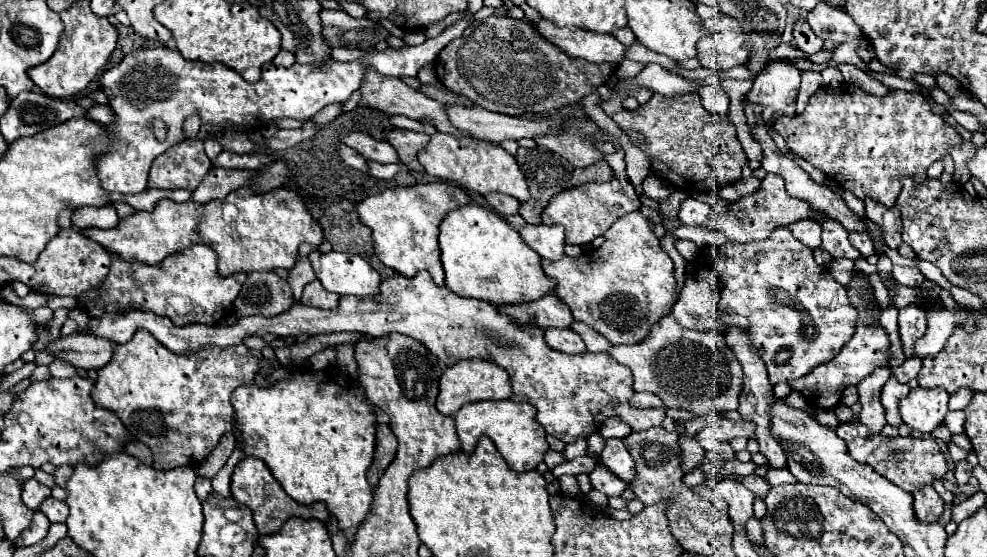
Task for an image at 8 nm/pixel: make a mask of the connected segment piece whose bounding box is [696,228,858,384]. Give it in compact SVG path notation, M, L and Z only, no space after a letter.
M780 228L774 230L766 240L756 240L748 244L726 242L722 246L710 246L698 258L696 274L704 278L720 296L718 312L740 314L748 318L750 326L746 328L746 332L752 340L752 346L756 346L760 358L764 358L772 384L796 380L816 366L830 362L852 338L856 328L858 310L848 302L846 288L838 284L826 268L818 266L814 256L810 254L812 250L796 240L788 228Z

